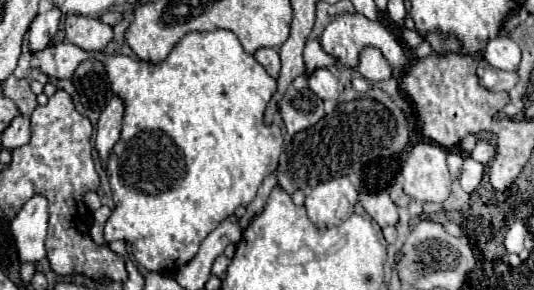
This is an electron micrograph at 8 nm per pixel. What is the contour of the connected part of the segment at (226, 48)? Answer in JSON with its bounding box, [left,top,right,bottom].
[37,30,283,270]

